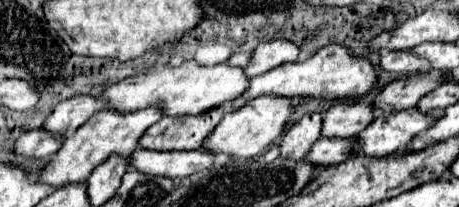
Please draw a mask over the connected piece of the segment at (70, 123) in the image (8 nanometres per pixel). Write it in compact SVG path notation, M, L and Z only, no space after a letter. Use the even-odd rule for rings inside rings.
M73 96L55 106L55 110L43 122L43 130L53 136L65 136L69 130L77 130L85 124L95 112L103 110L105 104L93 96Z

